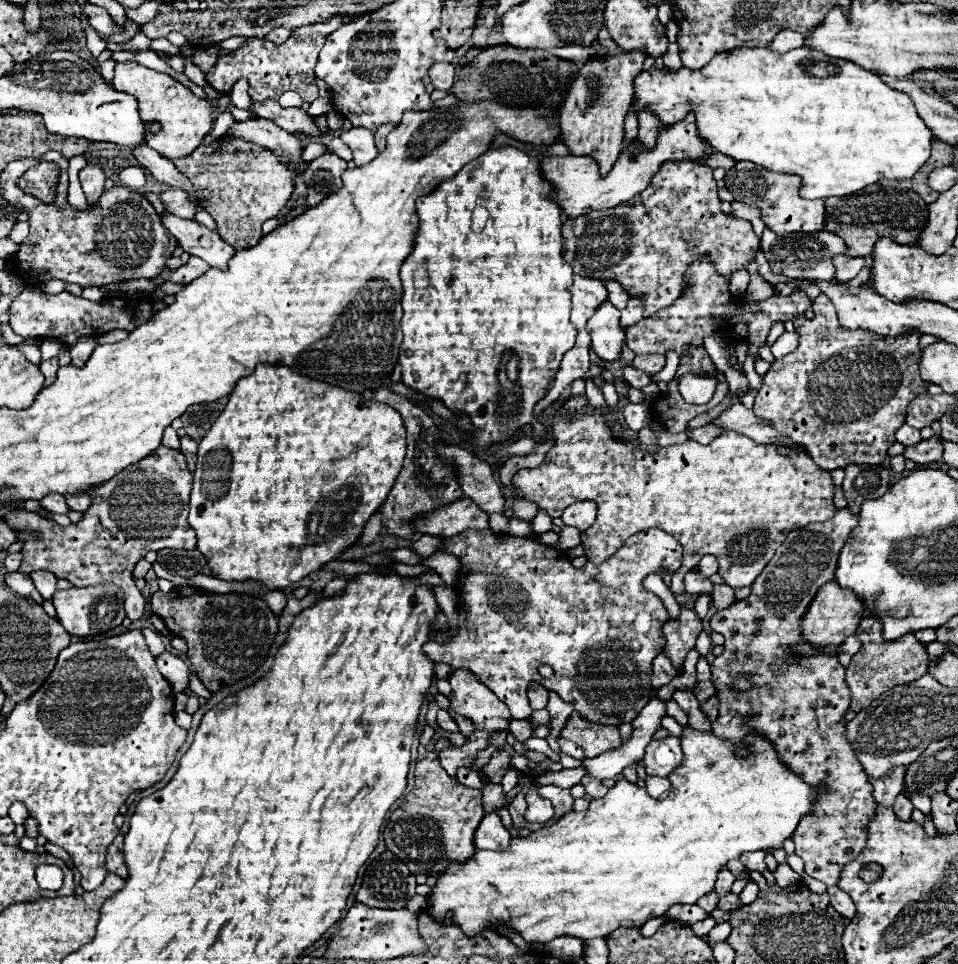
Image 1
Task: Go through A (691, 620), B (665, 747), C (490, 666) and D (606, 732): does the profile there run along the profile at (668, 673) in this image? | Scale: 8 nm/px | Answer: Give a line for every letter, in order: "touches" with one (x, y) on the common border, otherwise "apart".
A: touches (671, 662)
B: apart
C: touches (651, 671)
D: apart

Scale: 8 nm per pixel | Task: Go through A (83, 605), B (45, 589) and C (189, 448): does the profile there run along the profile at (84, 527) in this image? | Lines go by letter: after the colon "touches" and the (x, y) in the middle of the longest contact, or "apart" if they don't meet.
A: touches (104, 585)
B: touches (45, 570)
C: touches (185, 460)

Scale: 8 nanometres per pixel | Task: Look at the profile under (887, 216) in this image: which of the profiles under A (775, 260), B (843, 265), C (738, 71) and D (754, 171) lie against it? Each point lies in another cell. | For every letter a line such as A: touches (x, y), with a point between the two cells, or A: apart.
A: touches (840, 238)
B: touches (854, 256)
C: touches (852, 193)
D: touches (825, 214)

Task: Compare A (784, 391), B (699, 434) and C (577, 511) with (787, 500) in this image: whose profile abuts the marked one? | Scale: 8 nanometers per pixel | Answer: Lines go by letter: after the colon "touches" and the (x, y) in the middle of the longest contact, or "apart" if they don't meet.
A: touches (811, 458)
B: touches (703, 443)
C: touches (584, 499)

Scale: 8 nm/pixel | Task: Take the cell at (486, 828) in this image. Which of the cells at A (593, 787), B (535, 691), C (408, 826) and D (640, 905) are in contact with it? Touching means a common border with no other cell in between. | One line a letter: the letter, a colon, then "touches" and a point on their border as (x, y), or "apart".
A: apart
B: apart
C: touches (475, 832)
D: touches (496, 850)

